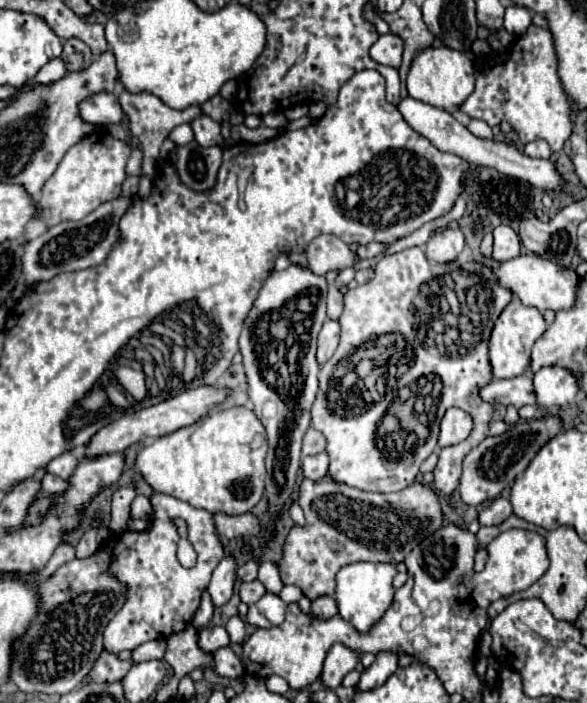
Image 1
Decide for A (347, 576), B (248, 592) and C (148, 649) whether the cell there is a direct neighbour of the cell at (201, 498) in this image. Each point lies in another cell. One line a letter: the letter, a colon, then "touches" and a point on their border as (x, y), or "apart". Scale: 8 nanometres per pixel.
A: apart
B: apart
C: apart

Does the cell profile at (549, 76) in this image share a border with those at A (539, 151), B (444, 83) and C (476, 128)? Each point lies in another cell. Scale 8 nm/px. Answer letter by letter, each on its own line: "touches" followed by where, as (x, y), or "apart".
A: touches (540, 139)
B: touches (474, 86)
C: touches (483, 121)

